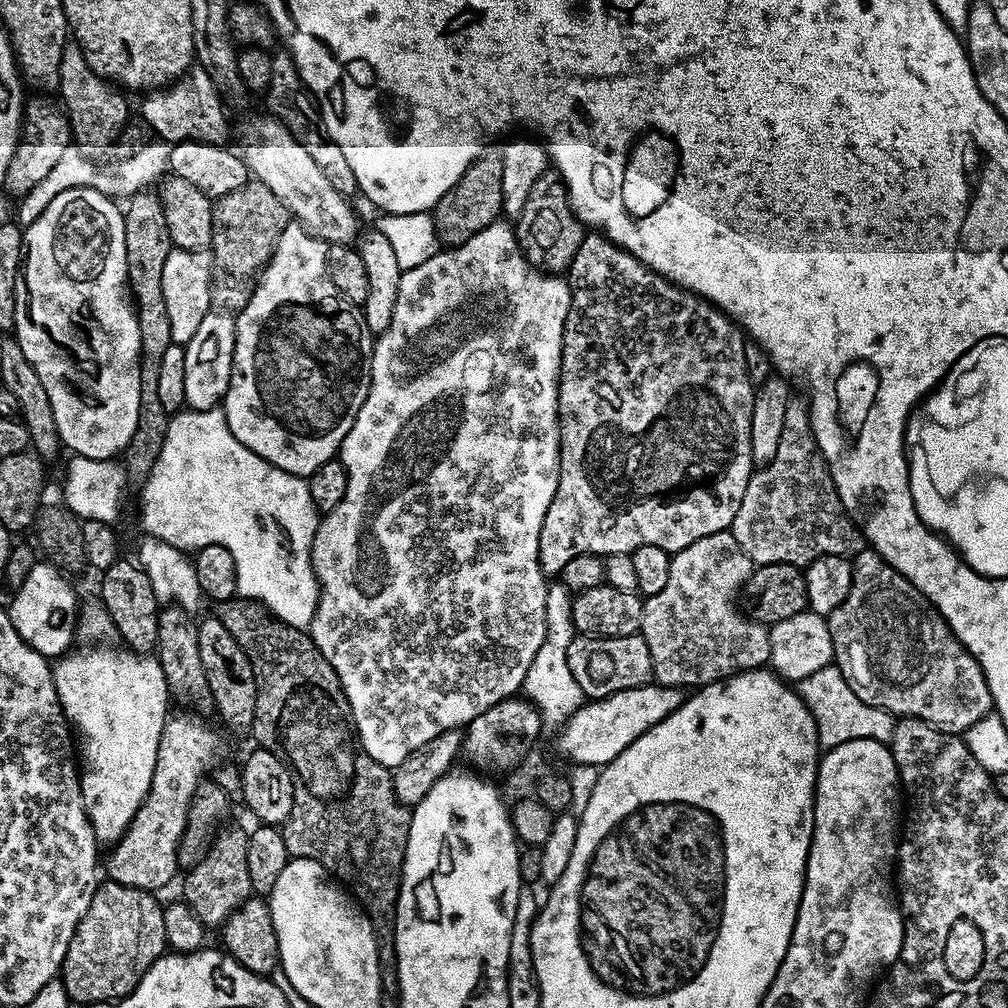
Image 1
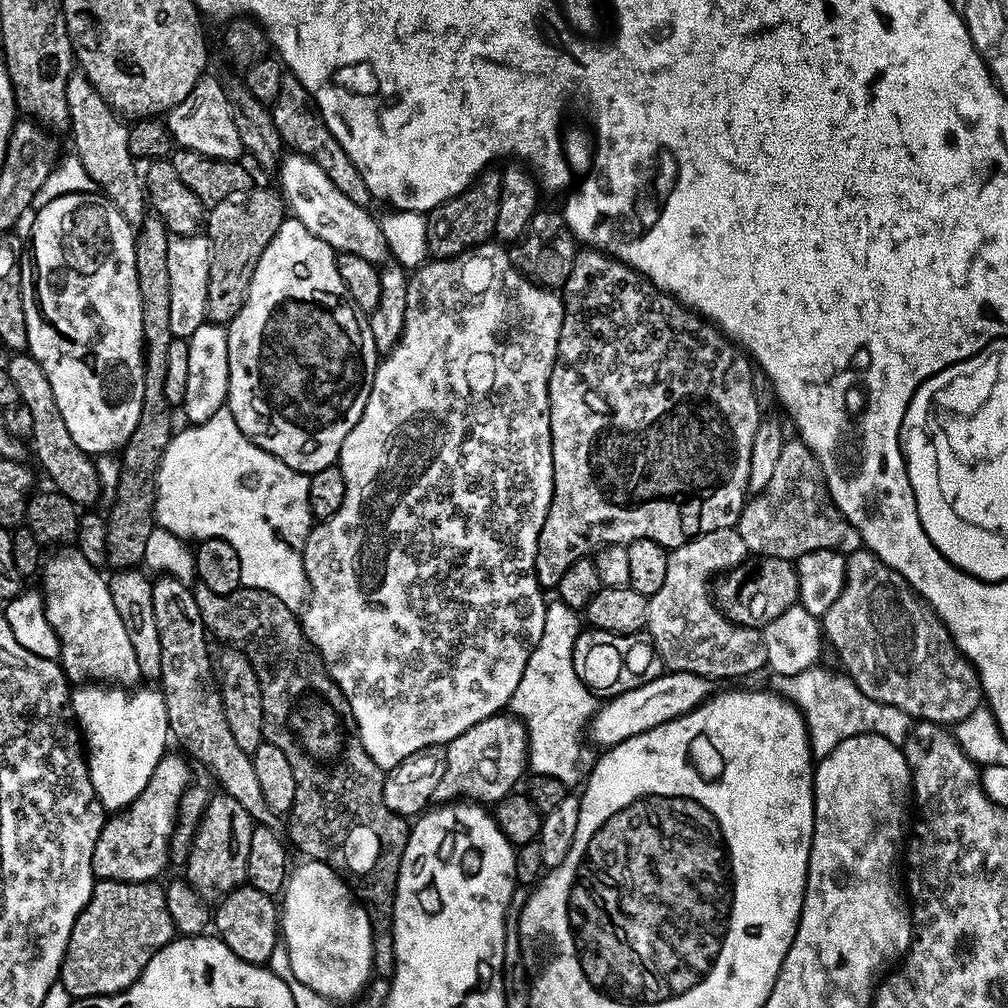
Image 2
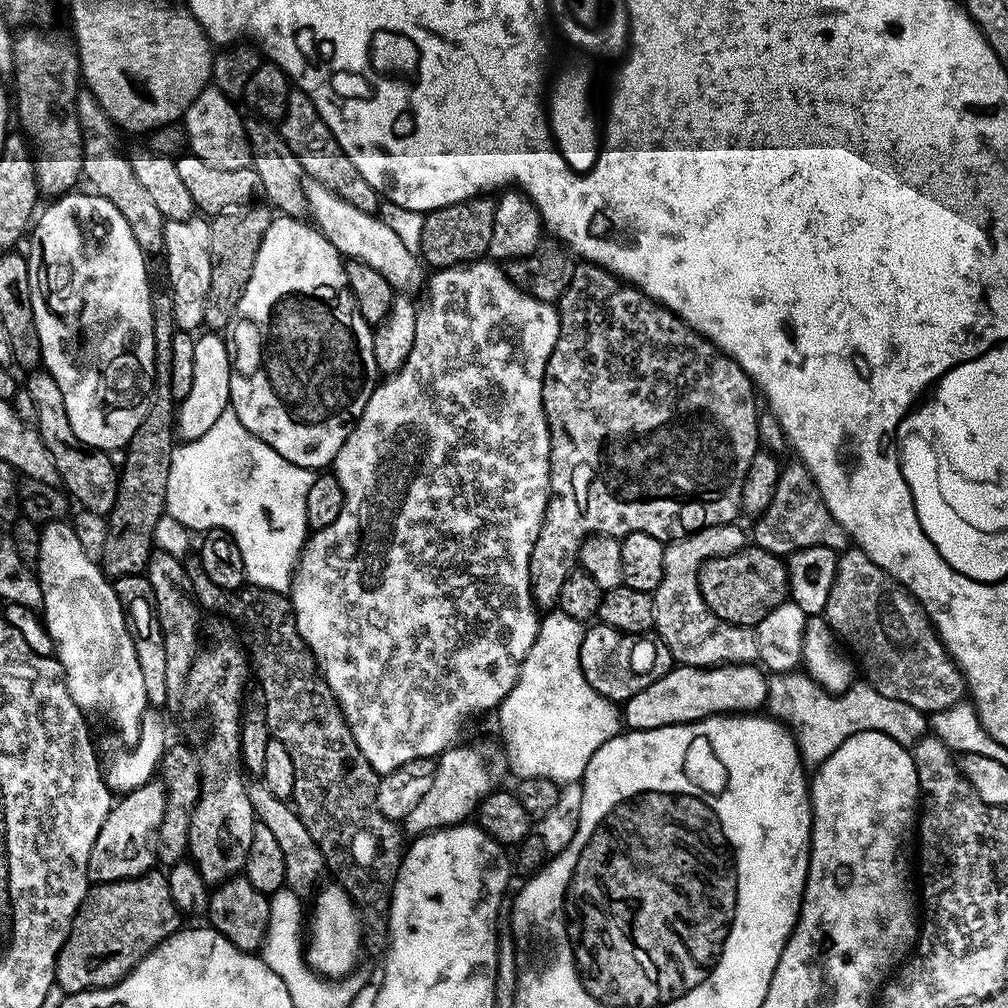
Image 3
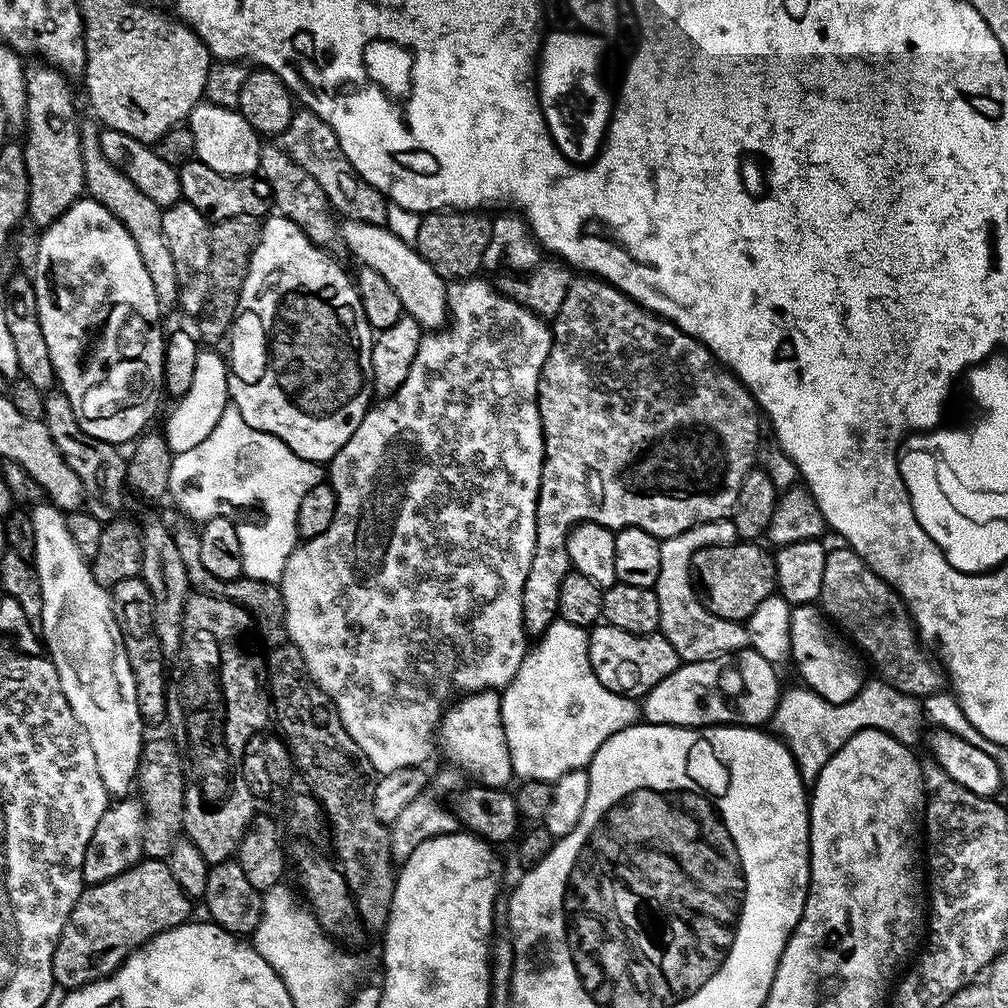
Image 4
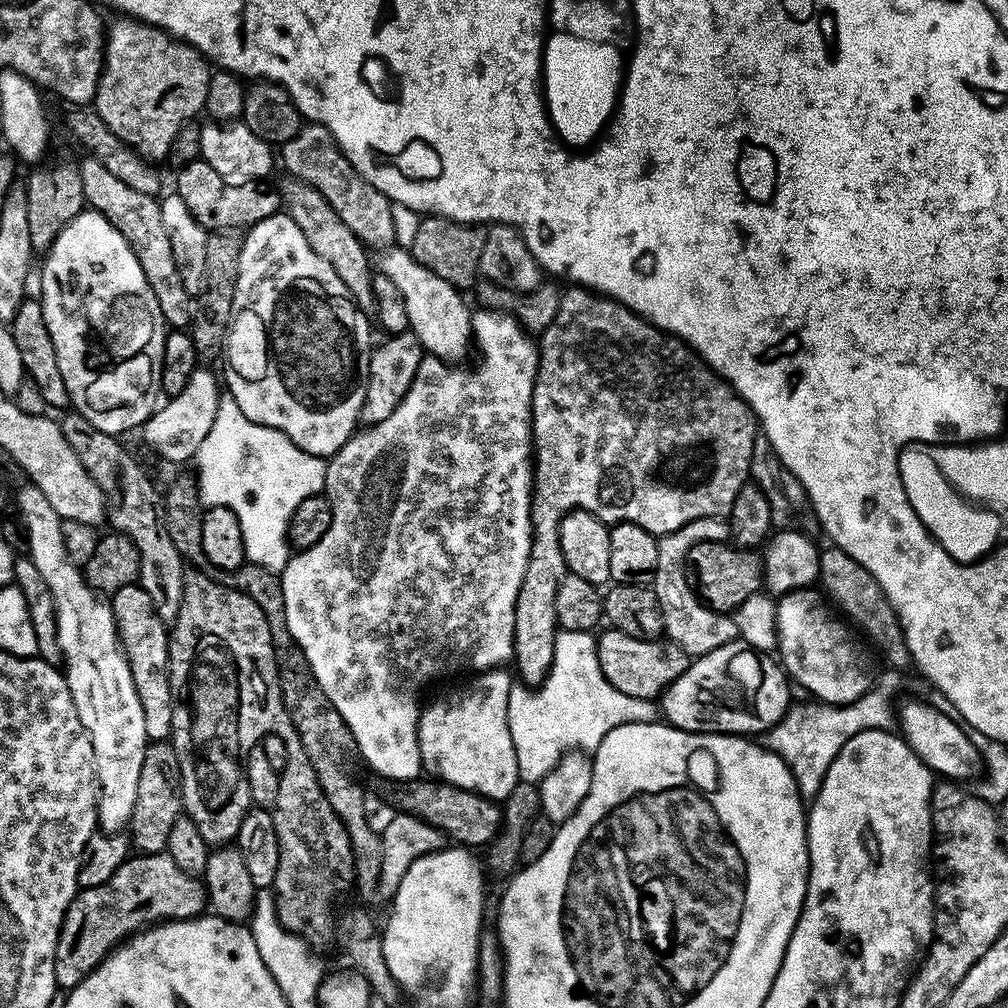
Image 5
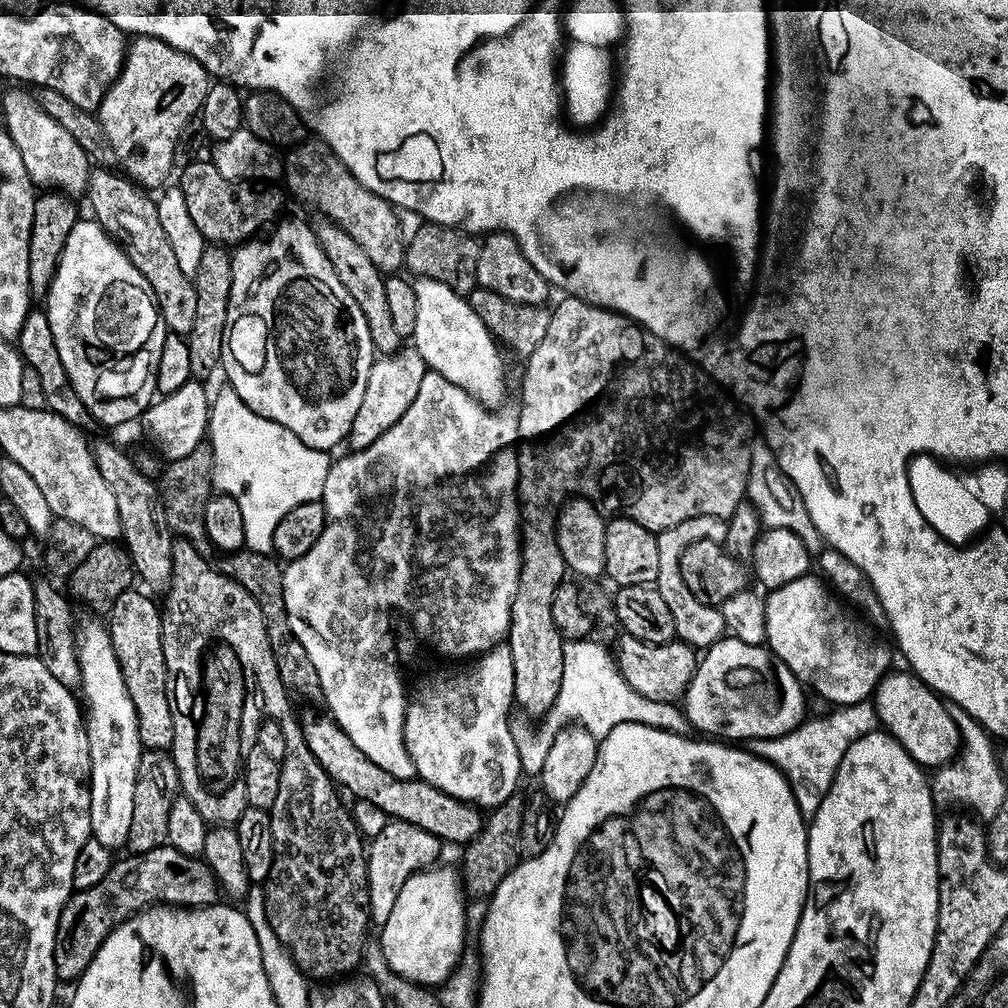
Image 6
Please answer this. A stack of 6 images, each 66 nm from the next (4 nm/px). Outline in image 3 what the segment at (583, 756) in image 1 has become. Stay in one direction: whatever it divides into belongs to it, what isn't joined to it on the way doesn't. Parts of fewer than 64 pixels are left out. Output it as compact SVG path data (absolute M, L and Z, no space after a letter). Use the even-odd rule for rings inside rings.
M755 663L722 664L714 668L674 666L665 676L658 678L658 682L646 686L646 690L638 690L629 700L623 701L622 720L629 729L650 730L657 727L656 712L676 712L670 716L671 723L692 724L713 714L755 713L759 709L756 707L759 704L761 707L767 698L768 681Z

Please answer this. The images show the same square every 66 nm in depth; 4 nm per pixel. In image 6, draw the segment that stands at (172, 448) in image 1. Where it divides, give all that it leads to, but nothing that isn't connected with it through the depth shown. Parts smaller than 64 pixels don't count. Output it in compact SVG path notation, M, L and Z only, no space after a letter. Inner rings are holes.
M224 386L210 404L208 414L207 443L212 450L212 486L217 493L234 498L238 502L238 510L242 510L242 526L246 526L245 545L254 552L271 553L274 546L274 529L278 522L294 510L294 506L302 506L302 502L320 500L326 486L326 474L330 470L333 457L325 449L311 448L302 442L286 426L274 422L270 418L262 418L231 386Z

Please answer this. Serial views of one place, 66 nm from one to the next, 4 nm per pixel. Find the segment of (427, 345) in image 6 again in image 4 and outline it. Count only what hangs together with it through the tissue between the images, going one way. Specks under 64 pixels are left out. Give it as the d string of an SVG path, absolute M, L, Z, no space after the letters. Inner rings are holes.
M344 220L339 225L338 236L344 244L360 259L359 263L370 270L378 270L390 286L394 286L394 291L398 293L398 298L402 302L405 313L413 316L420 323L421 329L440 330L445 327L448 314L448 284L416 252L413 245L402 242L386 226L379 224L366 224L357 220Z

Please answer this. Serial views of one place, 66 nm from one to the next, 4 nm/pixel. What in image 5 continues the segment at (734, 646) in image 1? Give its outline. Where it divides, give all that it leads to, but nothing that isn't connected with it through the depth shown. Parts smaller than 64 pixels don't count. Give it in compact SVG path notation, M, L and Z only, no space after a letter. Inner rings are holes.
M707 516L686 522L686 526L666 533L658 540L658 566L650 587L660 603L667 639L682 646L682 650L686 650L692 658L705 656L710 650L718 650L718 646L726 646L737 639L735 619L723 612L713 612L707 604L703 604L690 590L684 573L686 554L695 544L724 542L728 539L727 519Z

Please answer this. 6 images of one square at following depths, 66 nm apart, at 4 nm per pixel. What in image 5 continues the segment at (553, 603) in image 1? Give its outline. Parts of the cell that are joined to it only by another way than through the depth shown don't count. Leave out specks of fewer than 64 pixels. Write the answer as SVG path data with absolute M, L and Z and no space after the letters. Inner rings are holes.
M559 629L555 638L551 670L543 683L533 688L522 682L513 683L507 698L507 726L510 728L510 738L523 783L538 784L569 751L594 752L602 738L620 725L652 724L659 719L660 710L653 701L631 698L610 686L598 662L596 641L595 635L590 632Z

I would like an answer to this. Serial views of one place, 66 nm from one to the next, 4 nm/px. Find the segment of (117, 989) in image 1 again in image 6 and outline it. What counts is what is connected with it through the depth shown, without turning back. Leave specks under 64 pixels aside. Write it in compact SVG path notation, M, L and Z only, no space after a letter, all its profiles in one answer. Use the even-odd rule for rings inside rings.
M169 846L146 850L135 854L125 855L125 860L117 859L112 869L98 882L89 888L73 891L68 905L62 910L58 930L54 938L54 970L57 981L75 981L90 966L94 954L106 942L108 935L122 923L127 916L150 908L153 904L170 904L178 908L204 908L208 904L215 904L221 899L220 884L214 878L210 866L200 856L187 856Z

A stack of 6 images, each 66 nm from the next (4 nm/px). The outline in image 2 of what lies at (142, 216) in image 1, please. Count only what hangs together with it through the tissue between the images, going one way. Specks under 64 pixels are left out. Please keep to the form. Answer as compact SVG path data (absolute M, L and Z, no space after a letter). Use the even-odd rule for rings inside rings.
M155 214L149 215L135 233L138 294L142 298L144 389L138 426L134 426L134 434L130 434L118 456L120 480L114 489L116 501L113 502L112 509L106 512L107 567L112 570L139 569L144 563L146 542L149 541L156 524L156 475L162 462L162 454L174 435L174 408L166 402L166 365L170 342L174 338L170 330L170 266L166 266L169 235L164 221Z

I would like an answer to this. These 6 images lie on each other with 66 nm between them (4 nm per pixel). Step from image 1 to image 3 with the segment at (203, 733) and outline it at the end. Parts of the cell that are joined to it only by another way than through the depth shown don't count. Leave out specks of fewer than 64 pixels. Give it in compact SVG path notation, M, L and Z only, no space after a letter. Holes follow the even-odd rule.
M153 778L138 786L133 792L125 792L113 803L98 838L90 846L88 878L93 885L109 884L115 880L129 880L154 868L154 837L166 810L164 781Z

